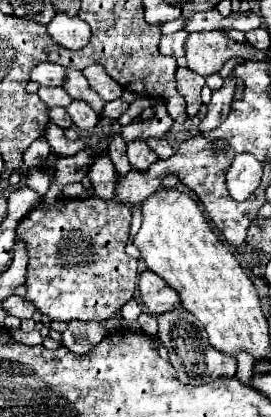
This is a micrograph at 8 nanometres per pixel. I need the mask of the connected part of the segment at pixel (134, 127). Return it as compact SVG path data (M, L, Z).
M158 104L154 108L156 108L156 116L152 120L140 120L140 122L132 122L128 126L122 126L120 136L124 138L124 142L162 138L170 130L170 126L174 124L174 120L166 112L166 106Z

